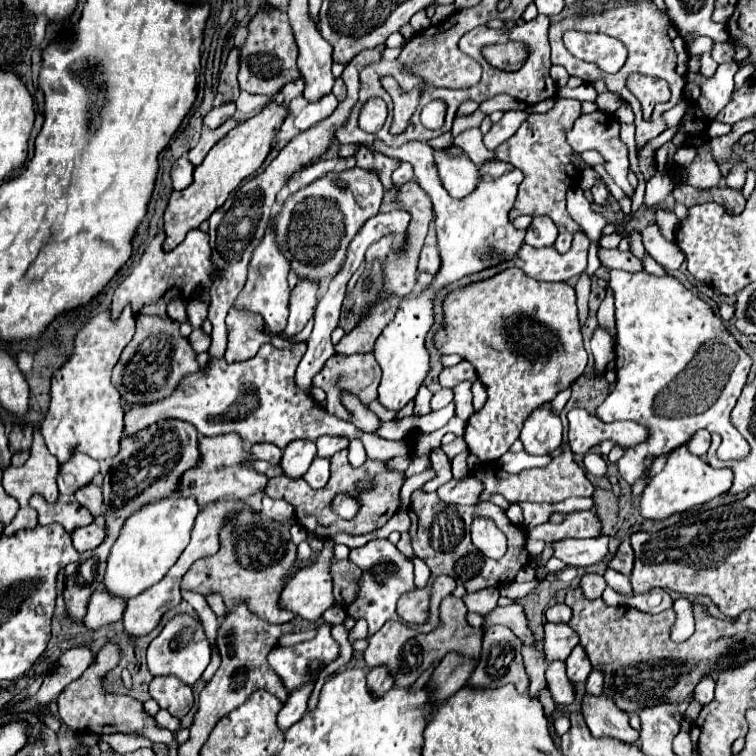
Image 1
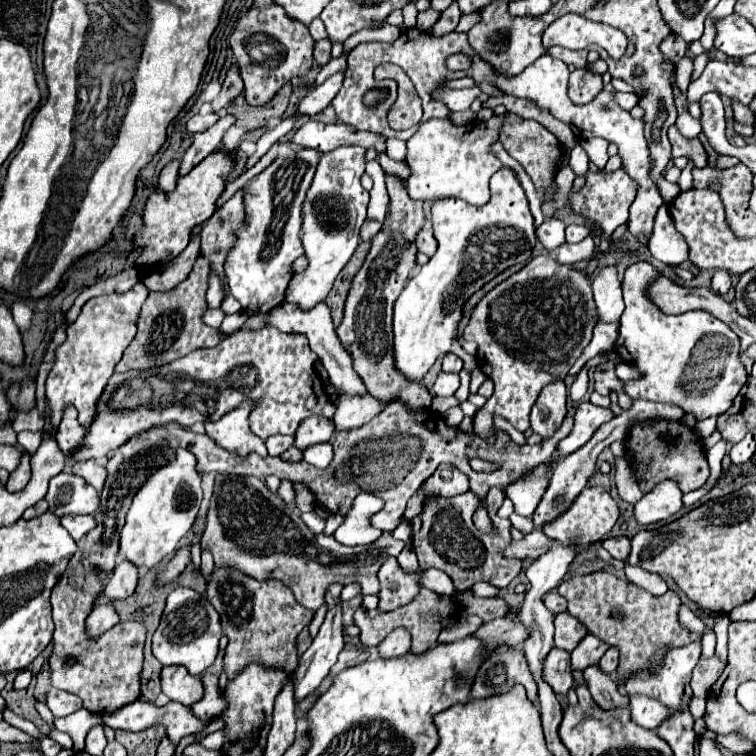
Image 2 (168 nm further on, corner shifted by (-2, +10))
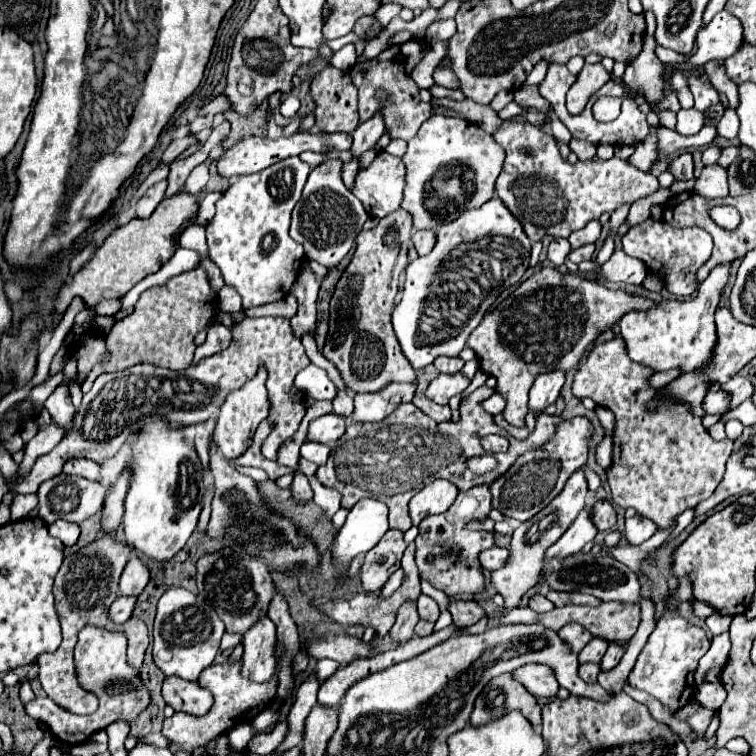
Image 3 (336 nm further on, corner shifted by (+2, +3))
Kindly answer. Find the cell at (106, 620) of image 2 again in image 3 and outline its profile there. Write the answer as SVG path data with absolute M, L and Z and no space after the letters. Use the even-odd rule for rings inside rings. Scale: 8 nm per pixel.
M119 596L119 598L113 602L113 606L111 606L111 612L109 612L111 620L117 622L117 624L129 620L131 614L133 614L135 602L137 602L137 596Z

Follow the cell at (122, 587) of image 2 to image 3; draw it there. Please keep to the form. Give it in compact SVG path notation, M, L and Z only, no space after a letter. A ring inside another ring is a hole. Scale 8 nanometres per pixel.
M131 556L131 560L127 562L121 582L119 582L119 590L123 596L139 596L145 586L149 582L149 568L137 558Z

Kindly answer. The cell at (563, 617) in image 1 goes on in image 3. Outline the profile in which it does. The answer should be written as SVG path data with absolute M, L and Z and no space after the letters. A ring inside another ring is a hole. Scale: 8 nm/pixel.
M541 594L531 596L527 606L529 606L529 608L533 608L535 612L549 612L549 610L553 610L553 608L555 608L555 606L553 606L545 596L541 596Z

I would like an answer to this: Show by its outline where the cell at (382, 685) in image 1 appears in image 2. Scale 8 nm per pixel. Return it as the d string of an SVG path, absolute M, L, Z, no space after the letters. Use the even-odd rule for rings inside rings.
M395 629L395 631L389 633L387 639L377 647L377 651L379 651L379 657L383 657L383 659L387 659L387 657L399 657L399 655L409 653L409 645L411 645L409 633L407 633L405 629Z

